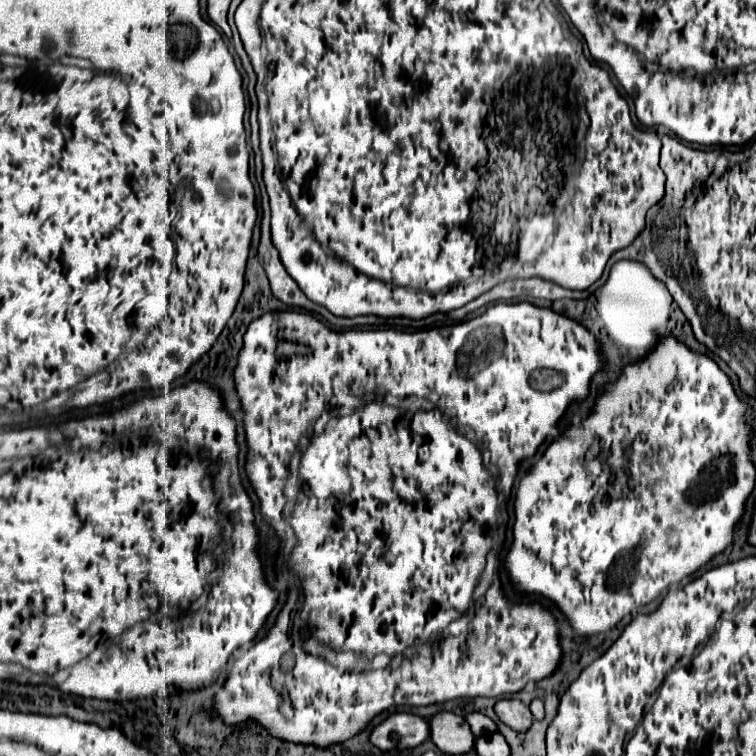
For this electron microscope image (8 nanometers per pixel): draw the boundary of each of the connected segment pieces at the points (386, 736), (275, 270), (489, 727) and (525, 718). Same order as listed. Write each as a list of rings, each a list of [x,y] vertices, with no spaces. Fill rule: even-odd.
[[[395,712],[373,728],[369,742],[383,752],[391,752],[391,750],[415,748],[427,738],[429,738],[429,728],[425,718],[415,714]]]
[[[267,220],[261,224],[261,242],[259,242],[257,256],[261,260],[261,266],[267,272],[273,296],[277,296],[287,306],[303,308],[303,310],[307,310],[311,314],[321,316],[321,318],[329,316],[329,312],[323,306],[313,304],[309,298],[305,298],[303,292],[299,290],[299,286],[295,284],[295,280],[285,272],[285,268],[283,268],[283,264],[279,260],[279,254],[271,244],[271,232],[269,232],[269,222]]]
[[[471,712],[465,716],[465,722],[471,724],[471,730],[475,736],[485,736],[485,734],[491,734],[495,732],[495,722],[491,718],[487,718],[485,714],[479,714],[479,712]]]
[[[499,700],[495,704],[495,714],[507,726],[517,732],[525,732],[531,726],[531,710],[521,700]]]

